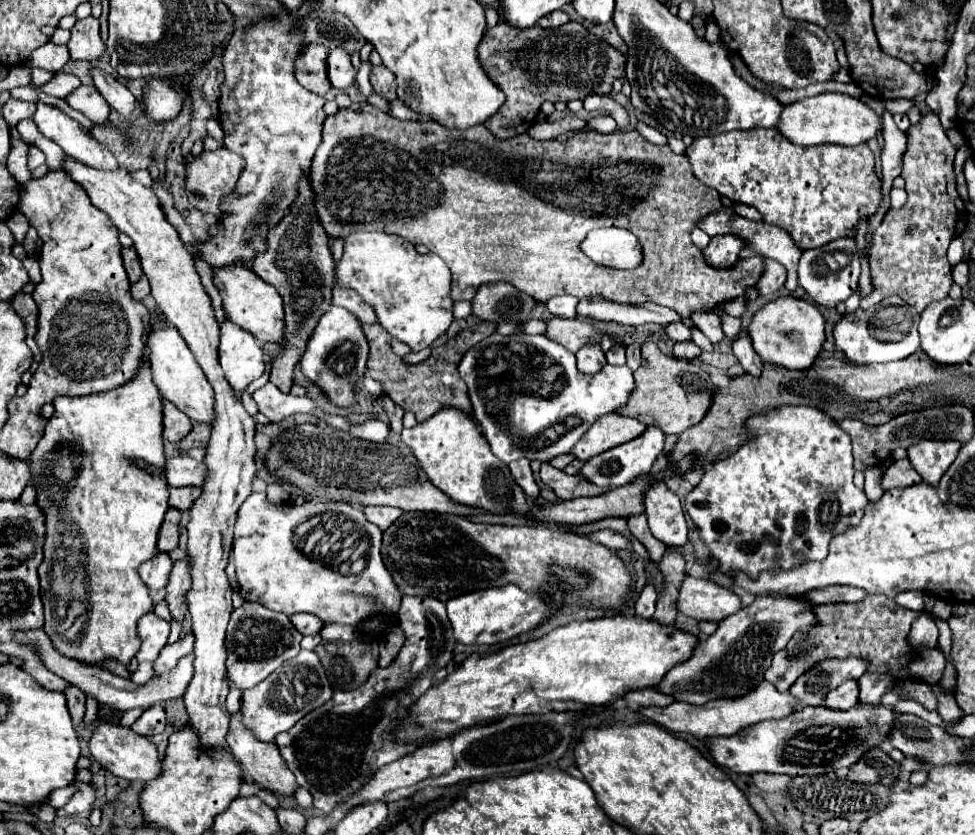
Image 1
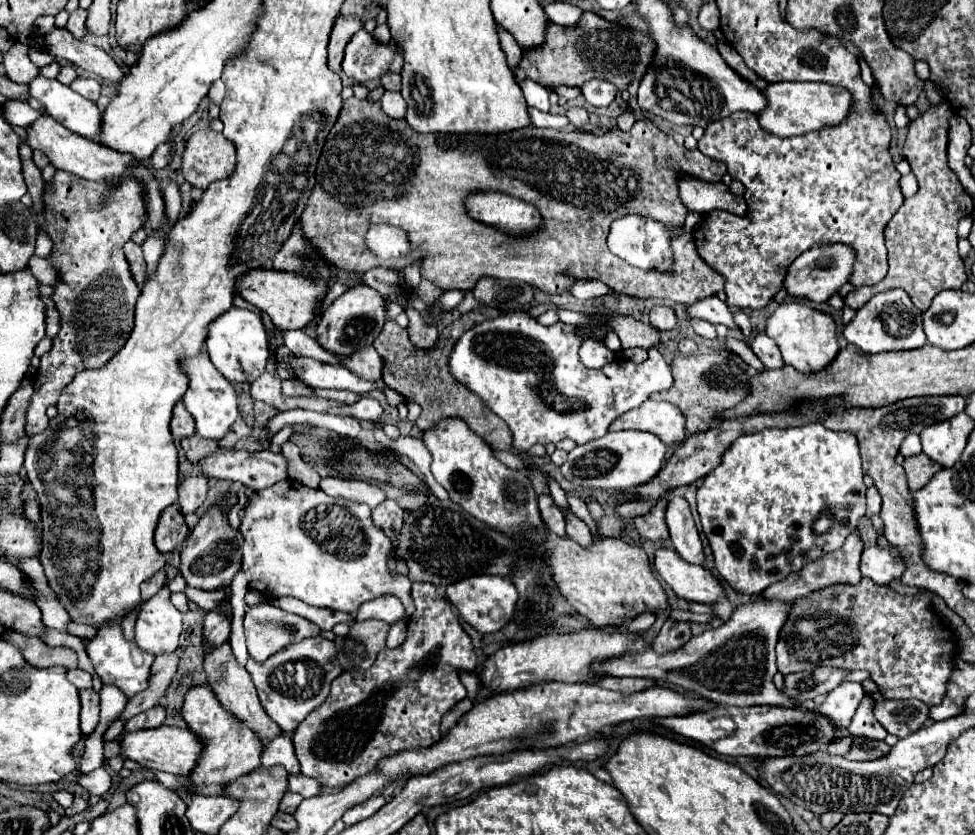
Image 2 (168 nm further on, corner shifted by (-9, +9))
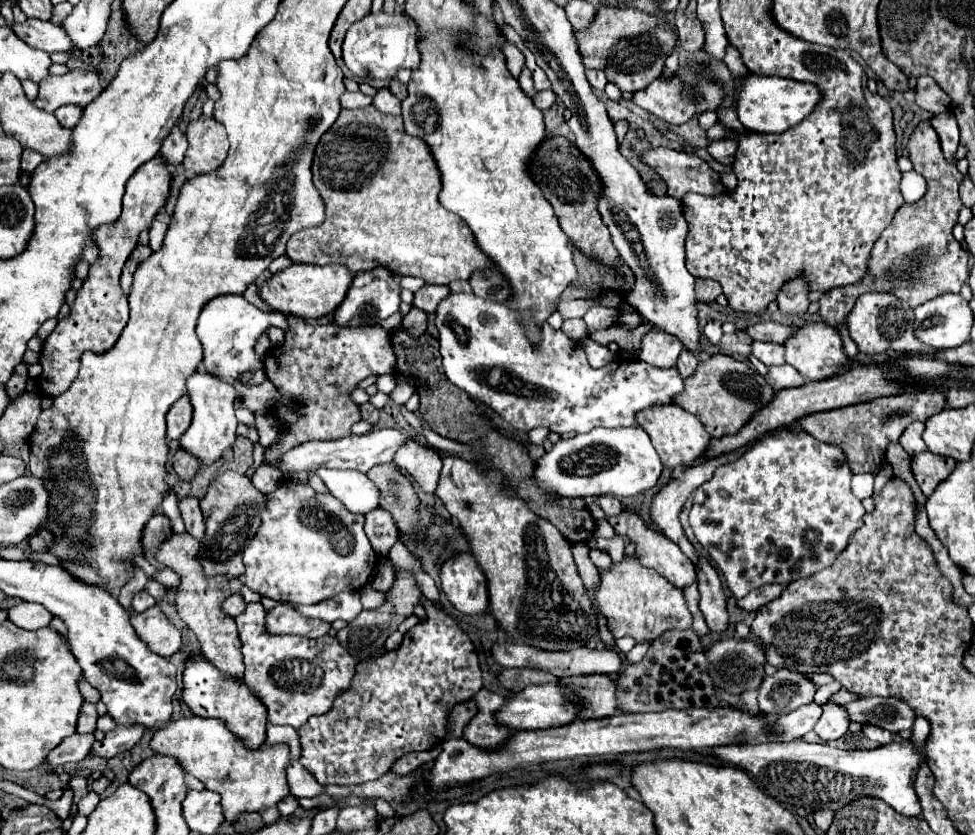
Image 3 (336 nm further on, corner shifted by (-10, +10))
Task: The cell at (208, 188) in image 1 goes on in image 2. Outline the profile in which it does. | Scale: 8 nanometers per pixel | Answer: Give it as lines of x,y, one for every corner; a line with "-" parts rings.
203,128
191,134
183,152
183,176
185,180
205,190
211,182
227,178
235,166
235,146
211,128

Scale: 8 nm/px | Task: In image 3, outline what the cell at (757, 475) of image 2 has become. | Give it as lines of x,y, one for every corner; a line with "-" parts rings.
772,431
758,437
736,461
718,467
714,477
696,489
690,525
704,551
720,567
732,595
742,599
762,585
788,585
834,563
866,513
862,501
852,493
850,481
848,459
836,445
818,441
806,431

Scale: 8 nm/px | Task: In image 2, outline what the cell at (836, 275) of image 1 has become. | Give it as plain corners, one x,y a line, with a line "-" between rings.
829,244
829,246
815,246
807,252
803,252
791,266
785,278
785,290
793,298
811,300
811,302
825,302
829,296
833,296
839,286
843,286
849,280
849,274
853,270
855,252
845,244

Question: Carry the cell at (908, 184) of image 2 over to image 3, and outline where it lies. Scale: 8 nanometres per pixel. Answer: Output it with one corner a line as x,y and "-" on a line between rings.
916,171
902,173
900,189
902,189
904,201
906,203
914,203
914,201
918,201
926,193
926,179
920,173
916,173

